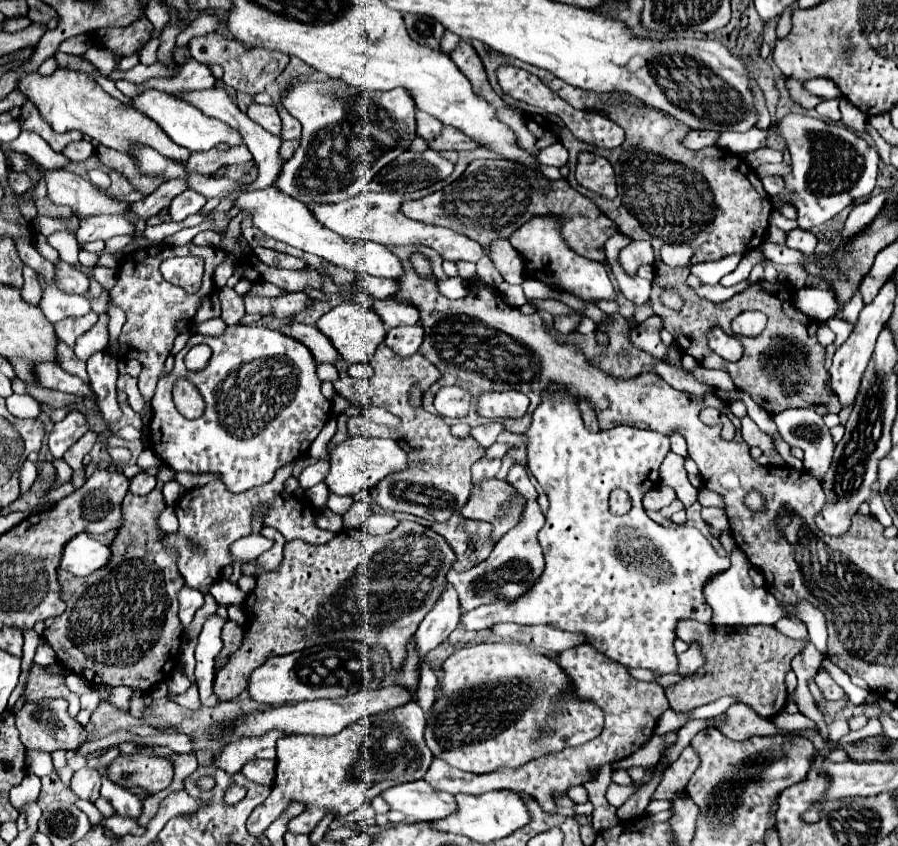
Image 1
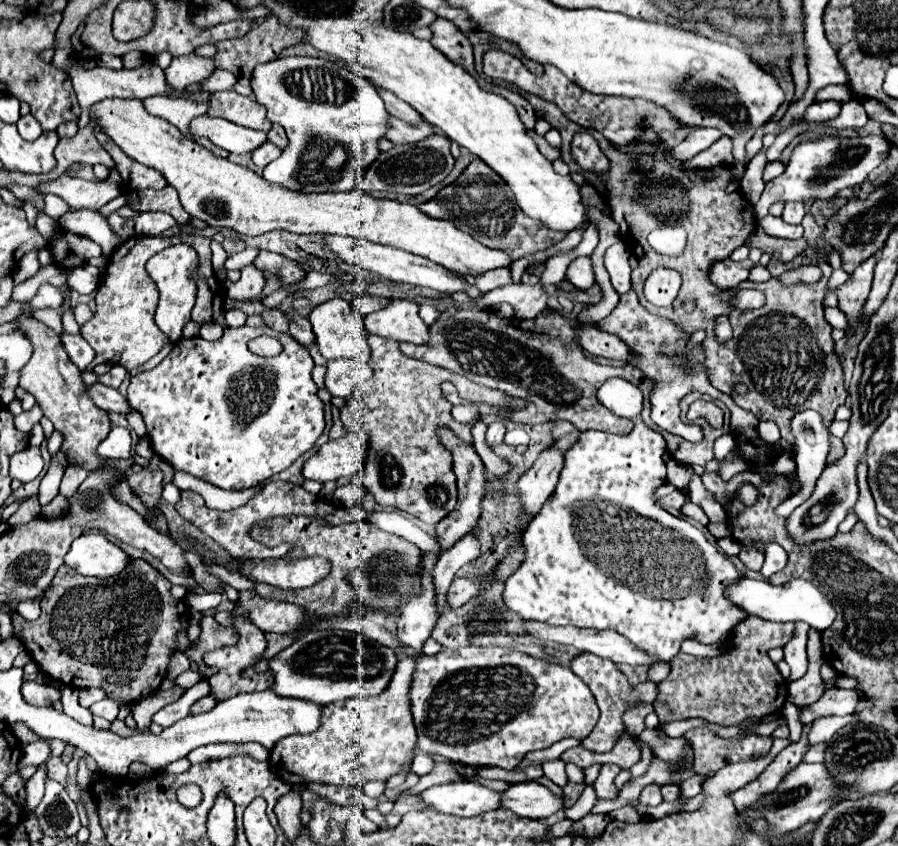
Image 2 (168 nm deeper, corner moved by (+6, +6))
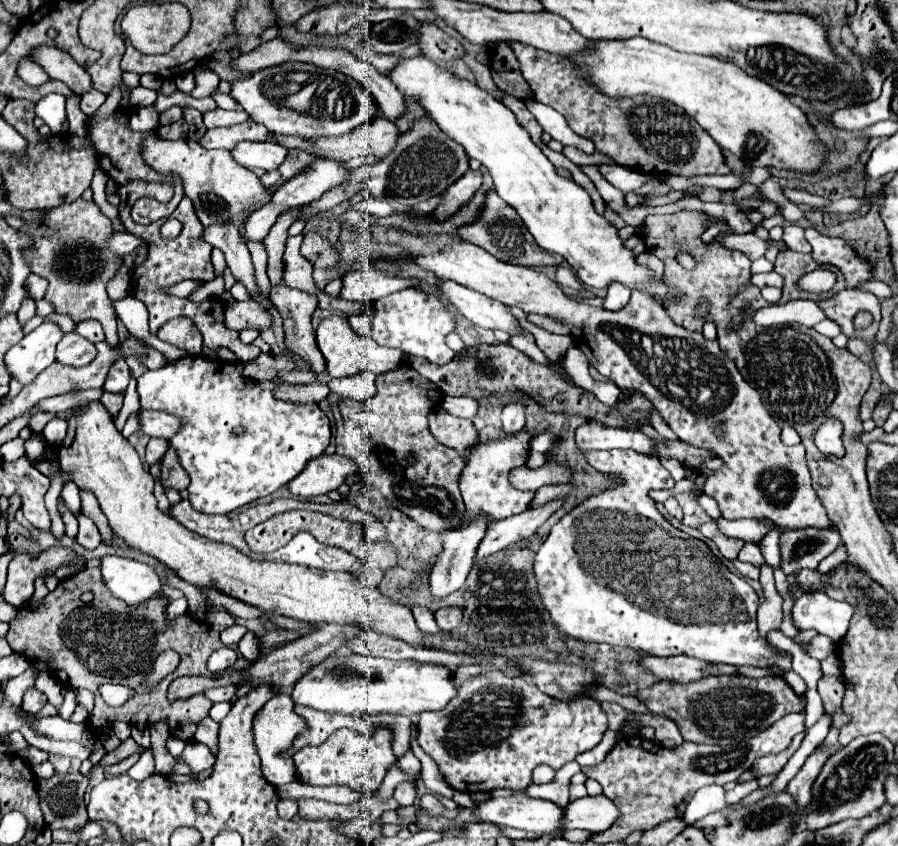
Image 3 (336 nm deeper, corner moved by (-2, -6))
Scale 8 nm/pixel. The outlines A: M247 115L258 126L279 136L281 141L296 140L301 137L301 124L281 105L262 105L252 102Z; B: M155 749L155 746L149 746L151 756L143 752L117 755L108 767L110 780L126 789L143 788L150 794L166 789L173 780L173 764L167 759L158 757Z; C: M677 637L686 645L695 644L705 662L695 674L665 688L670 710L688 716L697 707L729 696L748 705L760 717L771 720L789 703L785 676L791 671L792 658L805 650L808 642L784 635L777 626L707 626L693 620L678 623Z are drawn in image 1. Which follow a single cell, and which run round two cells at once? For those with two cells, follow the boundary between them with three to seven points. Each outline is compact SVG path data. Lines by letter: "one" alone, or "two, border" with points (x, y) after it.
A: two, border (278, 105), (276, 109), (281, 121), (279, 135)
B: one
C: one

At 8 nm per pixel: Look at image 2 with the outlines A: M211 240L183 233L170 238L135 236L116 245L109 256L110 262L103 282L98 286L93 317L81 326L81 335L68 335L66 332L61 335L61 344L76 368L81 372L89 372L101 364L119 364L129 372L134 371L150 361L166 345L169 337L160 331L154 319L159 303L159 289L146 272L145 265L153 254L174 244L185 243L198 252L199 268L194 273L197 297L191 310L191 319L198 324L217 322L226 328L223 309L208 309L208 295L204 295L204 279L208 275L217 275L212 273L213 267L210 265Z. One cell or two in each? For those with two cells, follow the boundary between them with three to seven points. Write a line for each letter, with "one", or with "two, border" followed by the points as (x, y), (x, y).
A: two, border (81, 334), (95, 353), (92, 362), (86, 368), (87, 370)

